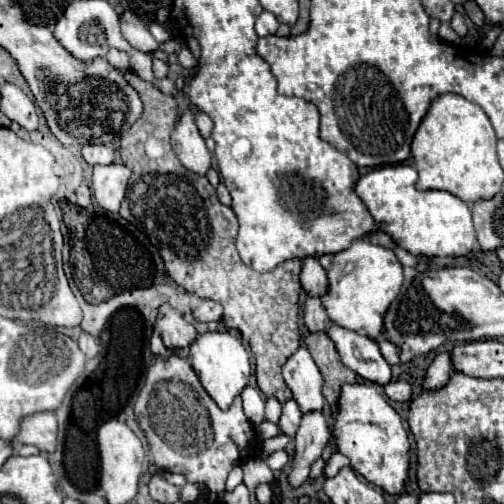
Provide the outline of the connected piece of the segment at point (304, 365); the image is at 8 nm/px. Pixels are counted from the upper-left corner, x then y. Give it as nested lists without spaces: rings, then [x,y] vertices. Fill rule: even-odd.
[[[299,347],[283,365],[283,379],[293,393],[293,399],[299,403],[301,413],[323,411],[325,399],[321,393],[323,377],[309,355],[307,347]]]

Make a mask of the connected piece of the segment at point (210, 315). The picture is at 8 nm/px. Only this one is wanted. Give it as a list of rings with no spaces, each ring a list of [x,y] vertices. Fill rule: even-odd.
[[[203,299],[203,301],[191,311],[193,319],[195,319],[195,321],[203,321],[203,323],[219,321],[219,319],[221,319],[221,313],[223,313],[221,305],[215,303],[215,301],[209,301],[209,299]]]

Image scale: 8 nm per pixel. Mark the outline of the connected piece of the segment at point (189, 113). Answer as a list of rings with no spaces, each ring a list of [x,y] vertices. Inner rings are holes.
[[[185,109],[179,115],[175,131],[171,133],[171,145],[179,161],[193,173],[205,175],[211,167],[211,153],[205,147],[205,141],[195,127],[197,109]]]

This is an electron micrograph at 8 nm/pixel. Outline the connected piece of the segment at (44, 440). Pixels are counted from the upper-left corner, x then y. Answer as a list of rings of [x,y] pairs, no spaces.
[[[51,411],[35,413],[21,423],[21,431],[17,435],[19,443],[35,445],[41,451],[53,453],[57,445],[57,417]]]

